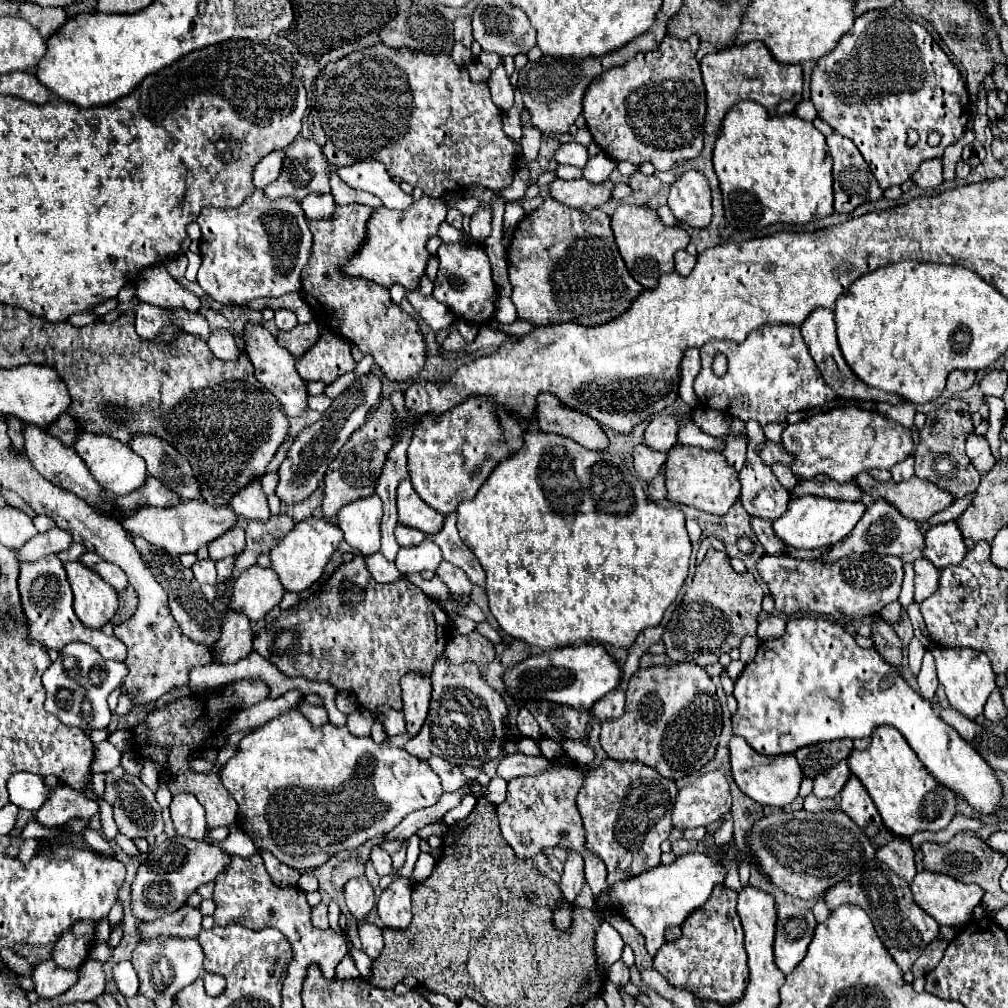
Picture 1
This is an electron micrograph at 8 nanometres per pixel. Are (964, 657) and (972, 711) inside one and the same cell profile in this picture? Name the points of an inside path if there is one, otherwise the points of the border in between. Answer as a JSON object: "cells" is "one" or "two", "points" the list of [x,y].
{"cells":"one","points":[[967,683]]}

